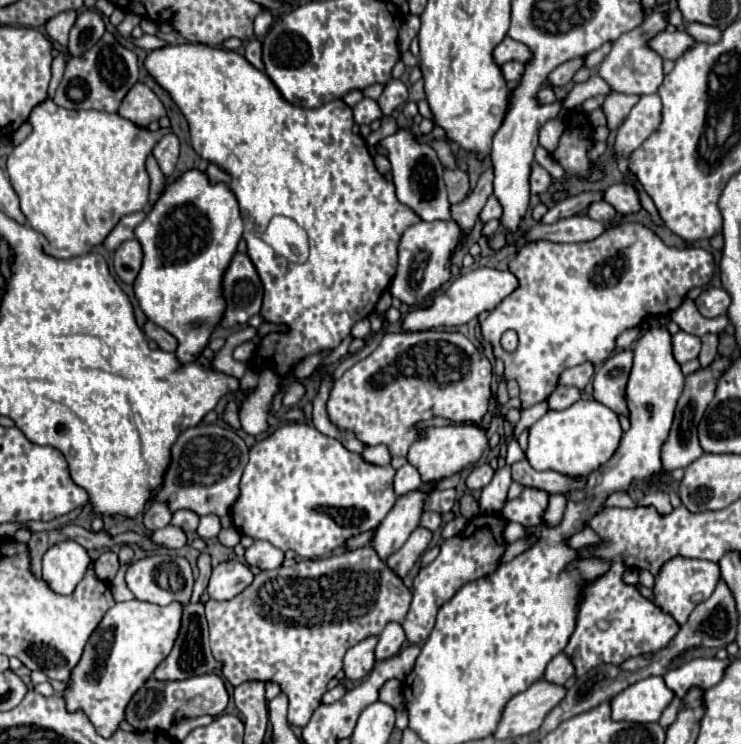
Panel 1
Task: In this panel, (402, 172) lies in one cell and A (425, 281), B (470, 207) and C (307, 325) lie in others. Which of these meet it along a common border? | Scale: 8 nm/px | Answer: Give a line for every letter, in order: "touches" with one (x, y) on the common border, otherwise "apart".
A: touches (435, 220)
B: touches (450, 211)
C: touches (402, 202)

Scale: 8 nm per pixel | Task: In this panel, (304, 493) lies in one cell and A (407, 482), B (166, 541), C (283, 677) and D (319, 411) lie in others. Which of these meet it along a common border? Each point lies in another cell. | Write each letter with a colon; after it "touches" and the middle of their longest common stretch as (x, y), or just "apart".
A: touches (392, 485)
B: apart
C: touches (319, 557)
D: touches (334, 438)

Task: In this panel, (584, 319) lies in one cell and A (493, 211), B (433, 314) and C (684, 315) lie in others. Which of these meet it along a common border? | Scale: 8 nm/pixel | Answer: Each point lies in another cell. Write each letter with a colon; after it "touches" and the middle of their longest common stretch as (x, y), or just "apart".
A: apart
B: touches (512, 291)
C: touches (678, 305)

